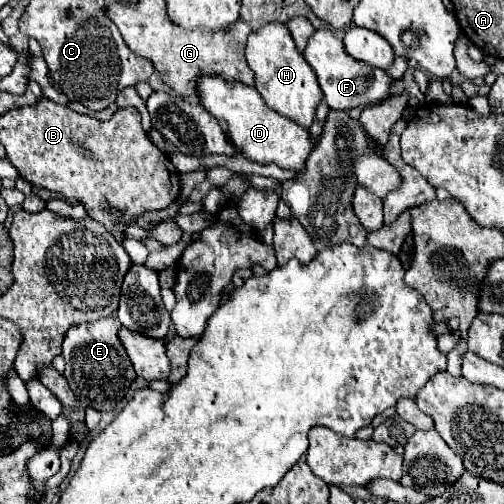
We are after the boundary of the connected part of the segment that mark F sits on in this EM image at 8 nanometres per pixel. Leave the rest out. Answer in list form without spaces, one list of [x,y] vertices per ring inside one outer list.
[[[318,28],[310,38],[306,48],[302,50],[302,56],[306,58],[306,62],[312,66],[312,70],[316,72],[318,84],[324,92],[324,100],[328,102],[330,108],[334,110],[352,110],[358,108],[362,104],[370,104],[370,102],[378,102],[384,96],[388,96],[388,88],[392,84],[392,78],[374,66],[362,64],[358,60],[354,60],[352,56],[346,54],[342,40],[334,38],[330,28]]]

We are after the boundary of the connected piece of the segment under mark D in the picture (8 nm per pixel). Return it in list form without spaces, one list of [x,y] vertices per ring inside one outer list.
[[[200,76],[198,78],[198,96],[200,96],[200,104],[218,120],[224,134],[230,138],[230,142],[236,146],[236,150],[242,156],[246,156],[248,160],[254,160],[258,164],[276,164],[280,168],[294,170],[294,172],[300,172],[304,168],[306,158],[310,156],[310,152],[314,148],[314,142],[310,140],[310,132],[306,128],[302,128],[300,124],[296,124],[294,120],[268,108],[256,88],[246,86],[242,82],[228,82],[220,76]]]

